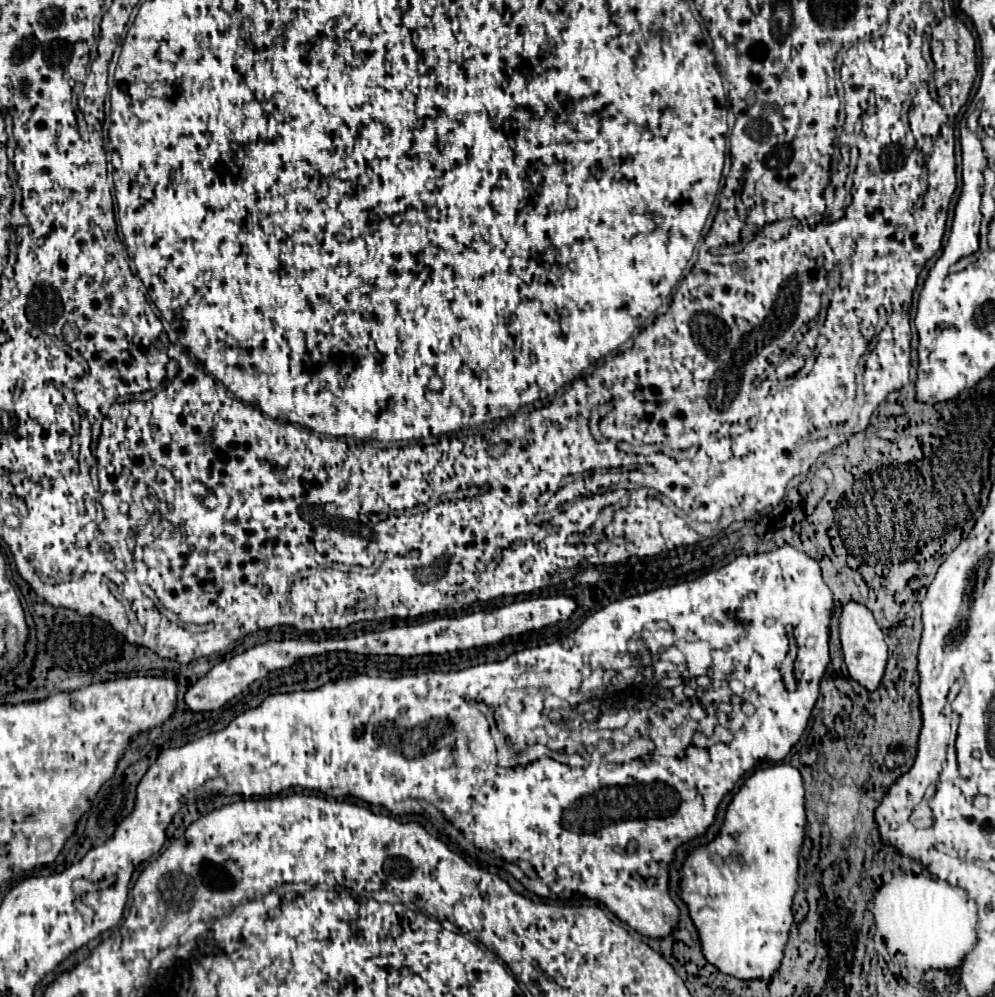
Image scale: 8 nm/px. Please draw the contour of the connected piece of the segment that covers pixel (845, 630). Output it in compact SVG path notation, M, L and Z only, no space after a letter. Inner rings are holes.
M848 602L842 608L840 614L840 640L842 640L842 650L844 650L844 660L848 666L850 676L864 686L868 692L874 692L880 686L880 680L884 676L886 660L888 660L888 648L884 642L884 634L878 628L872 612L858 604L858 602Z

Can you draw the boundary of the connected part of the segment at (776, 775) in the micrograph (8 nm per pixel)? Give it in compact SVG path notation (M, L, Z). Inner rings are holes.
M782 762L756 770L750 778L746 778L738 794L734 794L728 804L720 834L686 858L680 896L690 908L690 918L700 934L706 960L720 972L740 980L770 980L780 970L788 932L794 924L792 898L798 890L798 854L804 834L804 782L798 768Z

